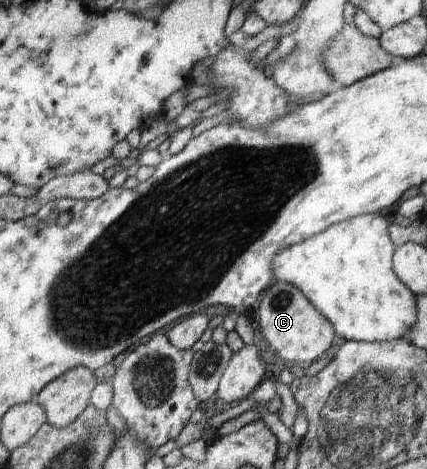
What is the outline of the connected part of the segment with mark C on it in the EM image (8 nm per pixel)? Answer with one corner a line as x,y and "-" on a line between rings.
273,281
270,287
263,290
261,298
259,324
274,352
289,365
305,366
312,364
312,361
317,364
321,362
322,355
332,347
336,333
332,323
304,297
302,291
292,284

